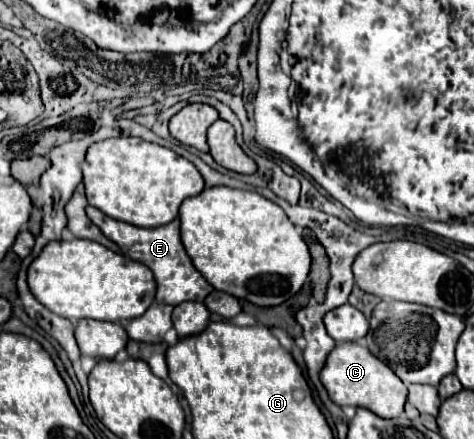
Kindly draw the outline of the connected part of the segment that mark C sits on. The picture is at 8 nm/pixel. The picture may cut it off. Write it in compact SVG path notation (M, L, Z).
M357 342L337 344L331 356L327 356L327 364L319 378L337 406L363 406L381 418L397 418L403 412L407 398L405 384L395 376L395 372L391 372L391 368L387 368L387 364L371 356L371 352Z

